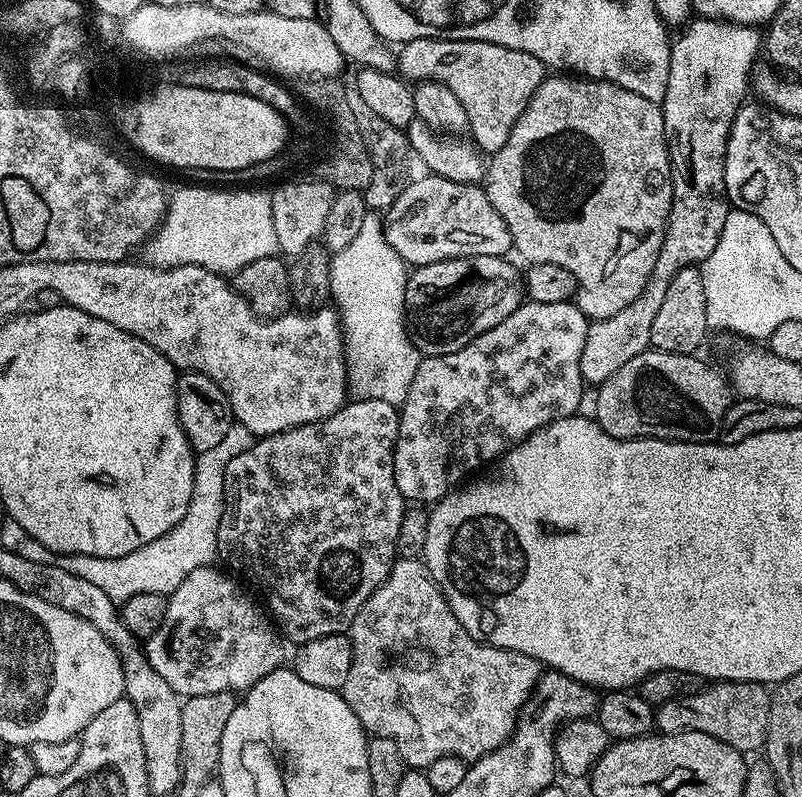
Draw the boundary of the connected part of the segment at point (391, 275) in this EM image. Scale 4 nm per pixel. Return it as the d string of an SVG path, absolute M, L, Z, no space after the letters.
M372 214L365 215L358 234L354 234L354 242L331 257L328 287L331 299L336 299L334 307L339 315L344 337L350 388L353 393L356 392L357 397L399 406L403 404L410 382L418 370L422 357L408 338L404 319L404 287L408 281L408 273L404 260L398 258L396 251L386 242L381 221L377 217L375 220Z

